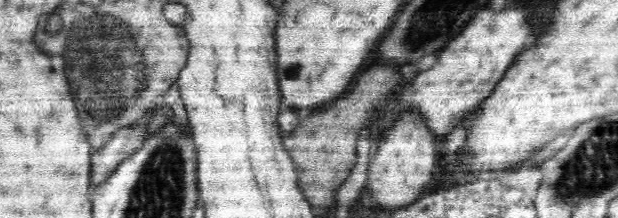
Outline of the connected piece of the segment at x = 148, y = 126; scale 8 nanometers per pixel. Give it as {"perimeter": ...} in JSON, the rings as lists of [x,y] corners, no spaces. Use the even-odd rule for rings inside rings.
{"perimeter":[[[162,99],[152,107],[153,112],[145,114],[129,126],[120,128],[103,146],[92,155],[92,185],[104,183],[114,169],[140,149],[146,137],[164,127],[173,117],[172,109]]]}

